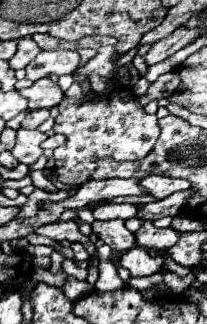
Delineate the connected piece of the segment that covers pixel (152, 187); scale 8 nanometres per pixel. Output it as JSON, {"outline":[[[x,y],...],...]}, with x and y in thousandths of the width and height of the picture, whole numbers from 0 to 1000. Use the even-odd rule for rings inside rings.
{"outline":[[[725,540],[725,546],[696,546],[676,559],[676,571],[725,602],[744,602],[754,614],[792,614],[792,608],[850,596],[850,590],[918,583],[918,559],[899,559],[899,552],[841,552],[841,546],[802,546],[802,540]]]}

